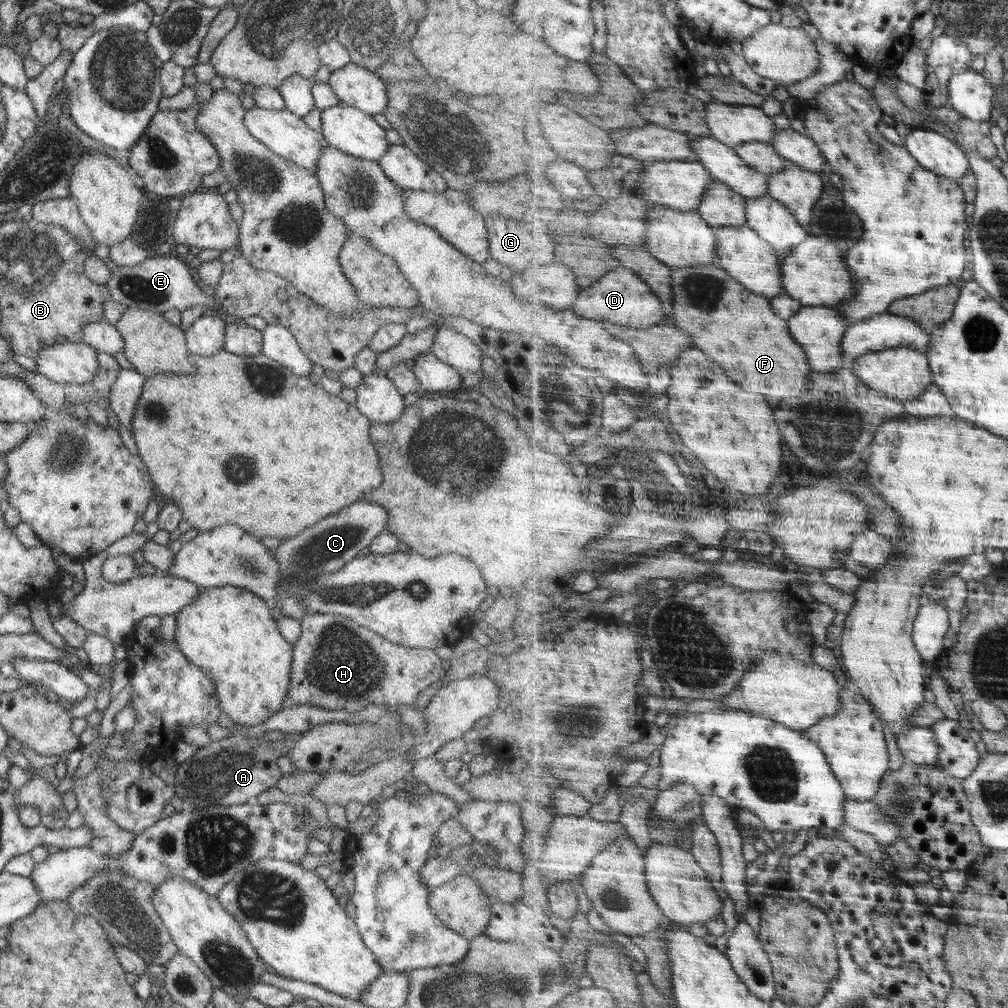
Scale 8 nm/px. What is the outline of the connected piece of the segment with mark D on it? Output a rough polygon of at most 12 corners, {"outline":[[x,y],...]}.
{"outline":[[624,266],[584,290],[581,317],[642,329],[669,317]]}

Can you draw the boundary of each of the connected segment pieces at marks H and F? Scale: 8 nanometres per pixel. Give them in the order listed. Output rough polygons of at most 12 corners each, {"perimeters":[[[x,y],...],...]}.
{"perimeters":[[[310,614],[287,706],[414,709],[444,676],[432,649]],[[718,264],[673,268],[674,319],[748,392],[800,398],[808,351]]]}

